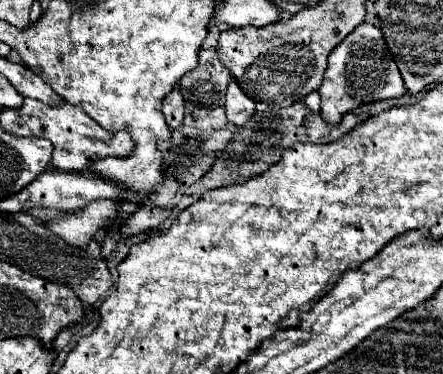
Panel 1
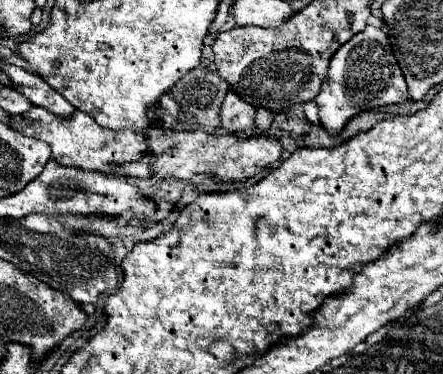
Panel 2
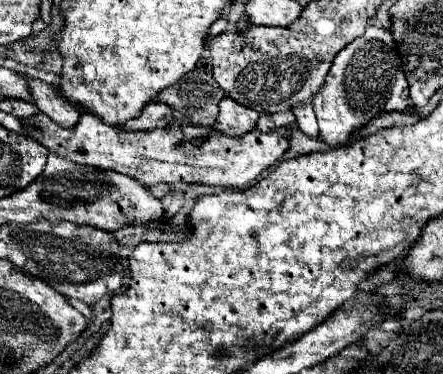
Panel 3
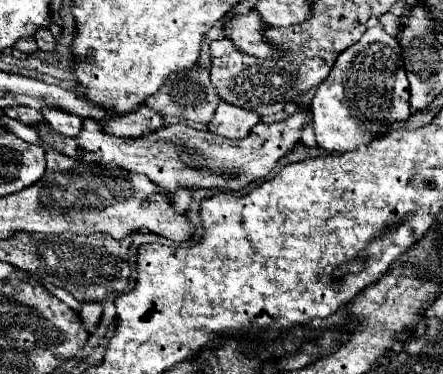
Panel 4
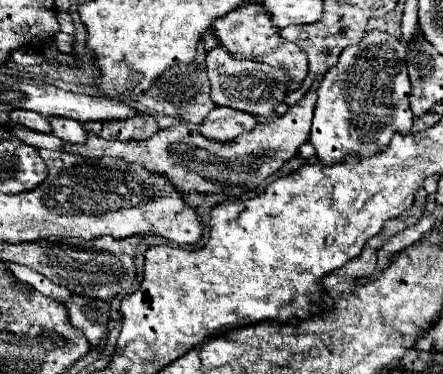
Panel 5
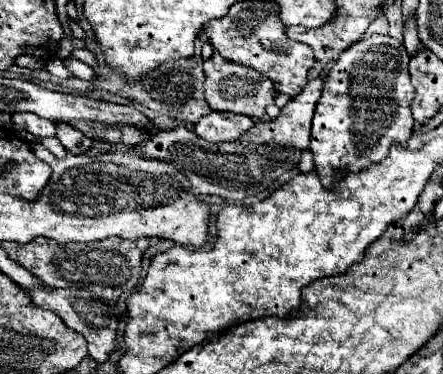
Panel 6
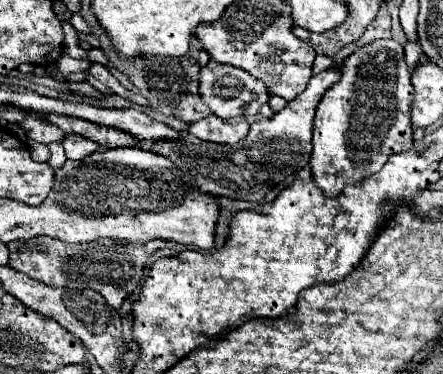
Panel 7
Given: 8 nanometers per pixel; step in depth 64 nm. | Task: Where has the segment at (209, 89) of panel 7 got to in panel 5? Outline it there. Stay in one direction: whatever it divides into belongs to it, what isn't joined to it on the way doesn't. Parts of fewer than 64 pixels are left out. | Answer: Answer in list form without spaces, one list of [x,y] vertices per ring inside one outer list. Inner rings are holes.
[[[216,46],[212,52],[208,52],[206,72],[210,80],[210,96],[216,106],[228,106],[258,118],[272,116],[274,106],[280,104],[288,92],[288,88],[284,86],[286,80],[282,70],[274,70],[272,66],[250,60],[238,60],[232,54],[228,54],[228,50],[222,46]]]

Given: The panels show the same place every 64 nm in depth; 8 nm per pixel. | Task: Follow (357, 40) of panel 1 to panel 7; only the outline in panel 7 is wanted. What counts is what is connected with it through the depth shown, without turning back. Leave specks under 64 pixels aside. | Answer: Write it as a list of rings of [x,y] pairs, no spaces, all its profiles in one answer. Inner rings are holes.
[[[376,40],[350,54],[340,80],[324,94],[314,118],[314,150],[310,170],[314,184],[326,196],[338,196],[344,186],[380,172],[382,164],[396,152],[412,148],[410,104],[414,88],[404,62],[404,46],[396,40]]]

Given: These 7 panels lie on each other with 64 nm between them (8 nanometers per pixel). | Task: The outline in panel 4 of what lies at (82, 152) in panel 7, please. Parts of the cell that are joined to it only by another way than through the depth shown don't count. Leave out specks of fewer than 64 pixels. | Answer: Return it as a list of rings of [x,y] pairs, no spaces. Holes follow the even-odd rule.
[[[44,108],[42,110],[46,122],[52,126],[52,130],[56,130],[62,136],[76,136],[76,132],[80,132],[82,122],[78,116],[72,116],[68,112],[60,112],[56,108]]]

